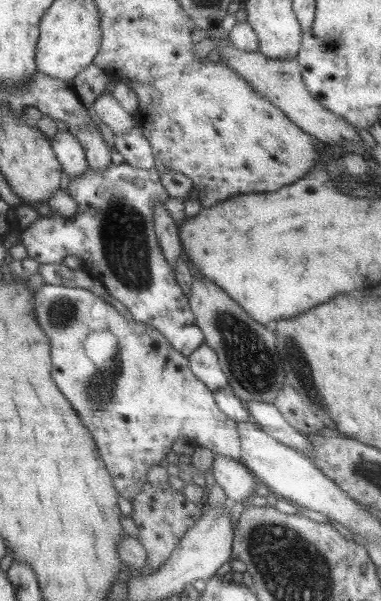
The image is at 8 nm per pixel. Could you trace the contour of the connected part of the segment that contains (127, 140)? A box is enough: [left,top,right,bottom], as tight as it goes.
[114,124,154,169]

